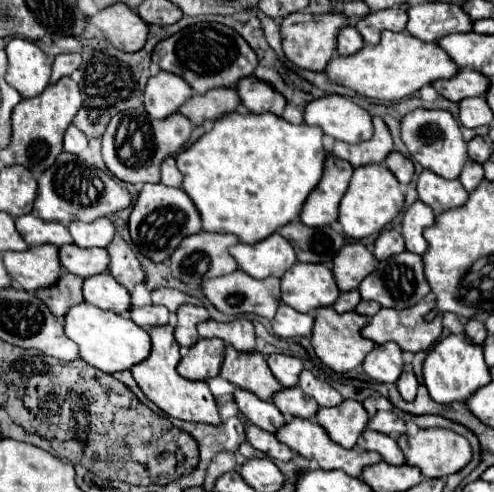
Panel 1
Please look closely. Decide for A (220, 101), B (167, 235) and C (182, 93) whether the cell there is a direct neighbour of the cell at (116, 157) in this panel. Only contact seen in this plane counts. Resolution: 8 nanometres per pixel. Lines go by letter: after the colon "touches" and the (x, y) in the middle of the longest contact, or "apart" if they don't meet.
A: touches (187, 118)
B: touches (150, 183)
C: touches (158, 118)

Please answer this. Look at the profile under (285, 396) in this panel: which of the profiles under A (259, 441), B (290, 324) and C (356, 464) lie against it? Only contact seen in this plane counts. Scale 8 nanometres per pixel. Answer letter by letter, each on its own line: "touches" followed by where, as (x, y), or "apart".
A: apart
B: apart
C: touches (300, 417)

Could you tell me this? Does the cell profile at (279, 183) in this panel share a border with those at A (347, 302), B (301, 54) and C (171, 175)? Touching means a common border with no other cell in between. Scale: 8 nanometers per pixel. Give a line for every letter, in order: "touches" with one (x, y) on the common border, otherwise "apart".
A: apart
B: apart
C: touches (180, 171)

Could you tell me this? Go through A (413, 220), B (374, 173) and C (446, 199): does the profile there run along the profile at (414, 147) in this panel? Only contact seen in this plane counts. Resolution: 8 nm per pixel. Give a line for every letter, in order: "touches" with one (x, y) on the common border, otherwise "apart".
A: apart
B: apart
C: touches (439, 174)

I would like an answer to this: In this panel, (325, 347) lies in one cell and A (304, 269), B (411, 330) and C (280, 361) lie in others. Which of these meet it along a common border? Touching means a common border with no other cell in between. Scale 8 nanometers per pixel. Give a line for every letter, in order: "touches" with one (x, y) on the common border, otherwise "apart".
A: touches (323, 306)
B: touches (366, 336)
C: apart

